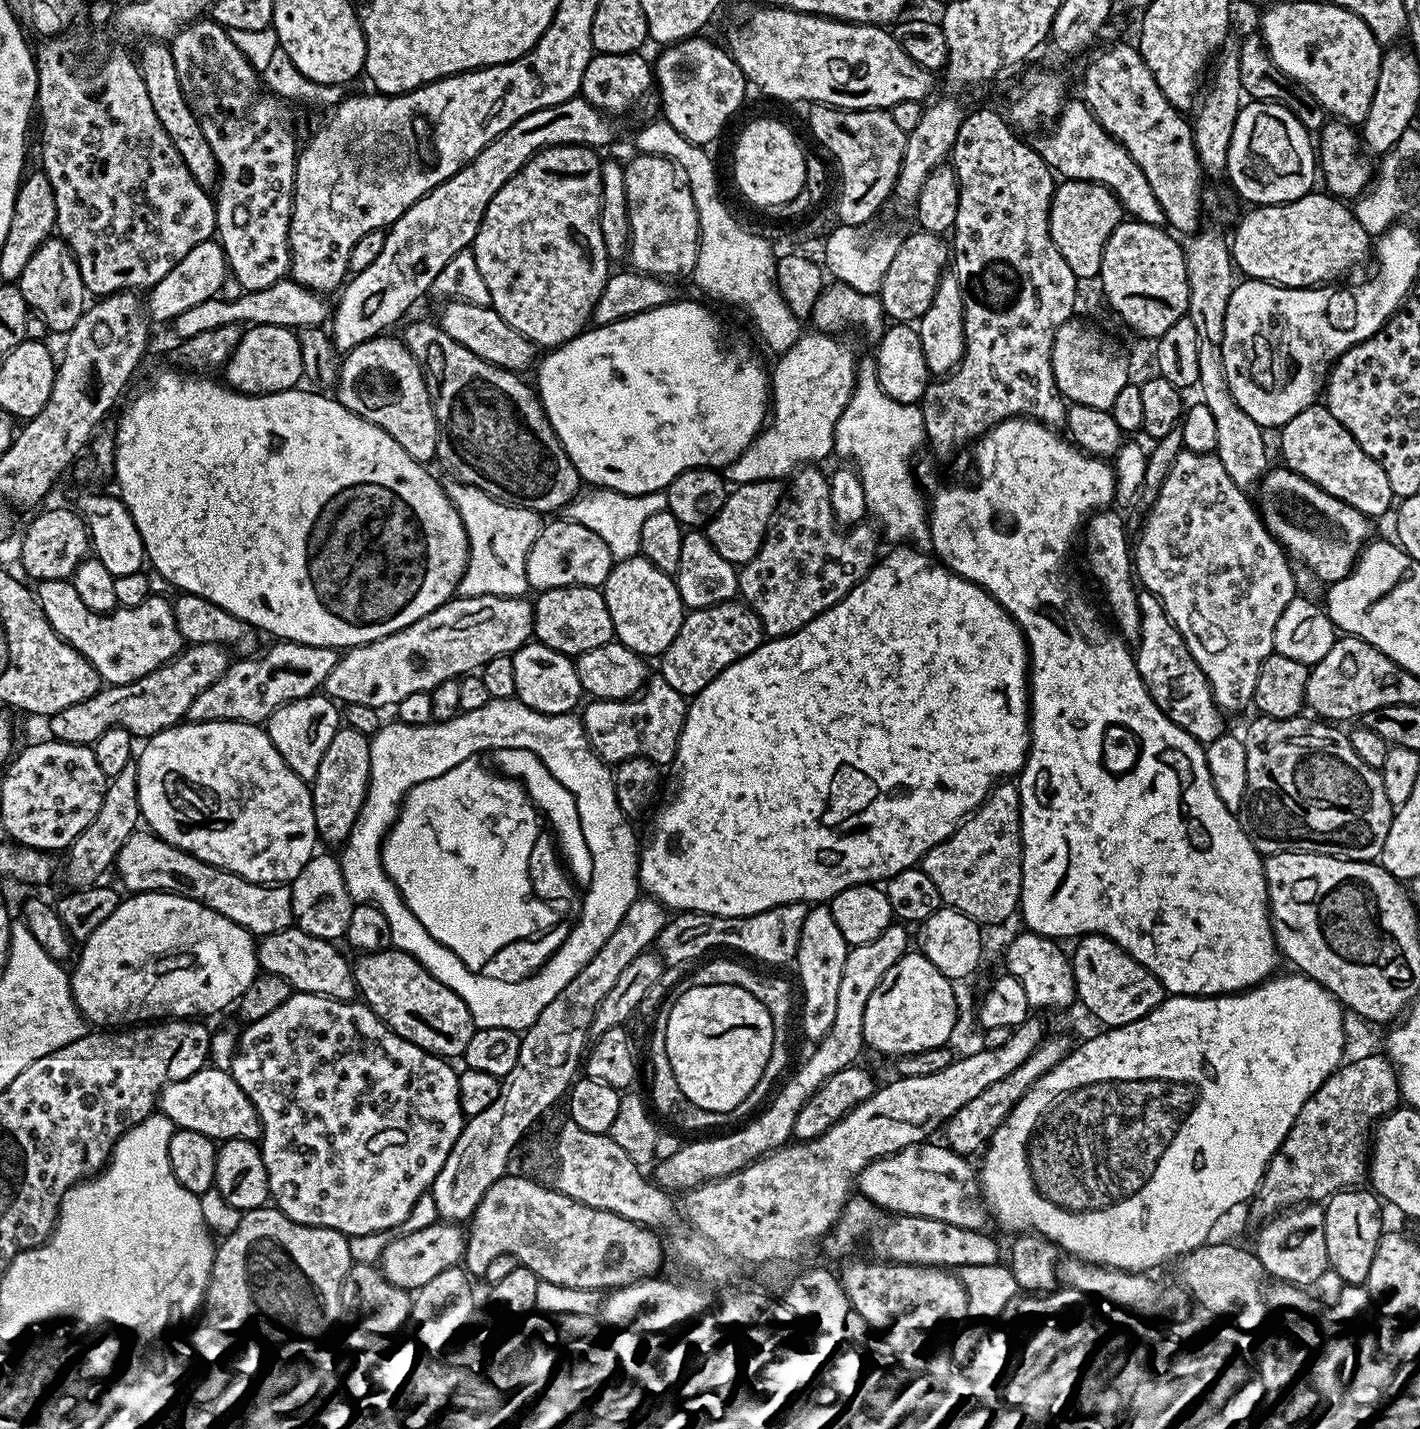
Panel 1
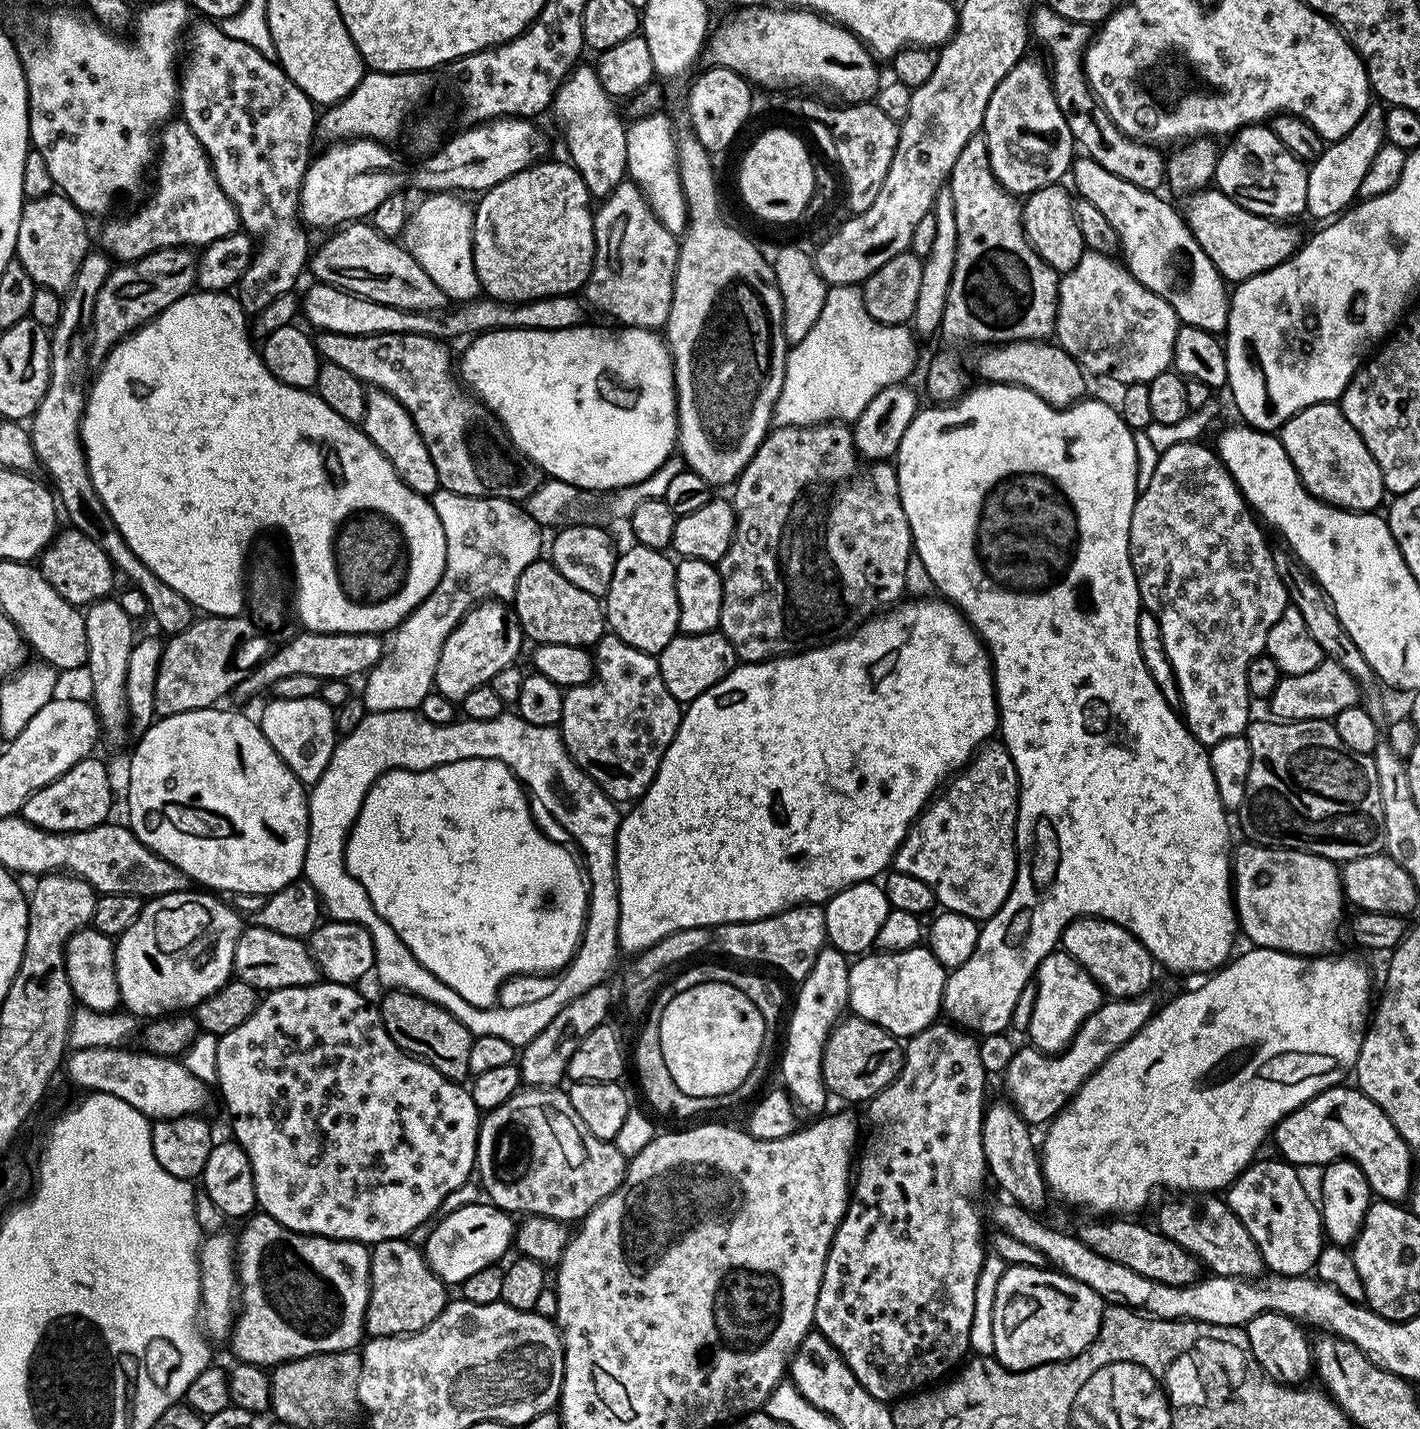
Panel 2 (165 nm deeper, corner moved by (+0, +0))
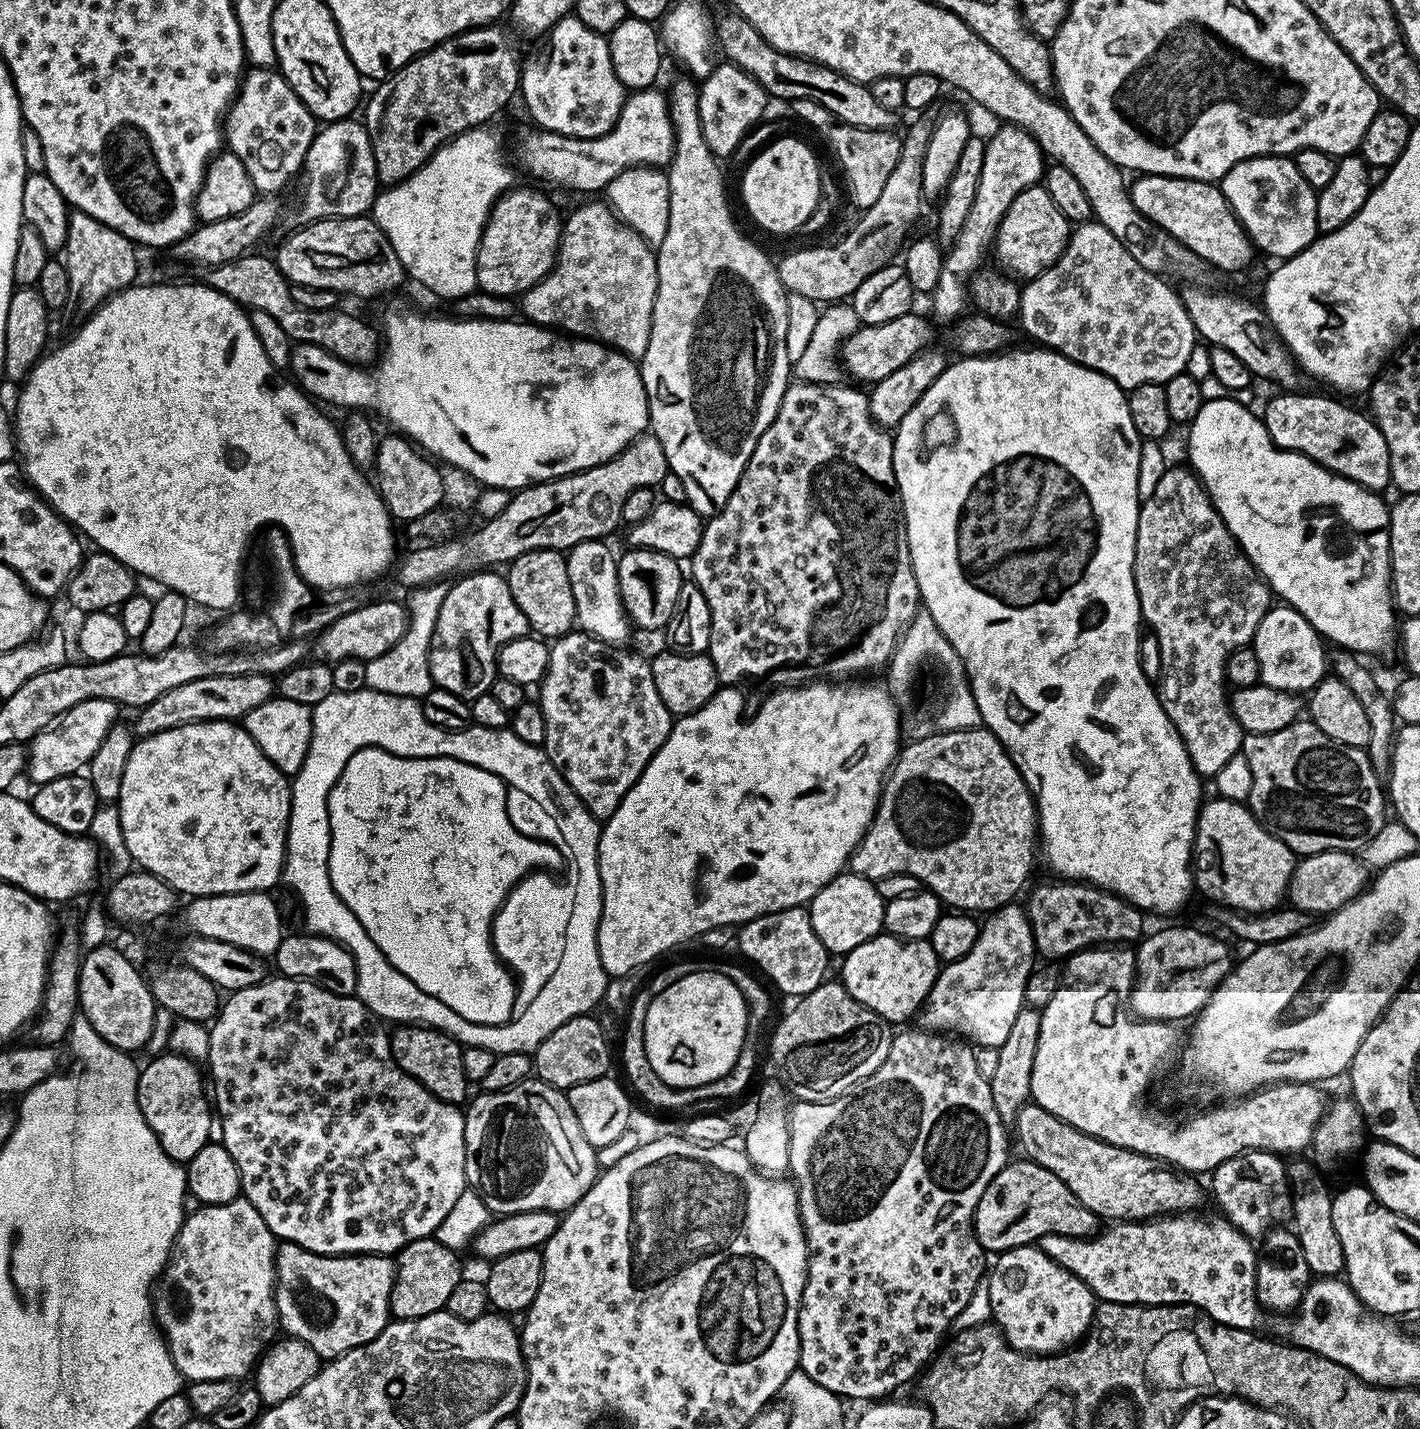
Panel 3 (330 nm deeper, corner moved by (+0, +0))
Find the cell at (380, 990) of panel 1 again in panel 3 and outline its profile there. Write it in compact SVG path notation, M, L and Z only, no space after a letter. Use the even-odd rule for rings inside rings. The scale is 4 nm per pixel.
M400 1026L395 1031L390 1036L392 1057L401 1070L426 1086L426 1090L430 1090L430 1094L434 1094L442 1102L463 1105L470 1096L470 1082L466 1078L466 1070L462 1070L464 1048L460 1041L447 1032L438 1032L427 1026Z

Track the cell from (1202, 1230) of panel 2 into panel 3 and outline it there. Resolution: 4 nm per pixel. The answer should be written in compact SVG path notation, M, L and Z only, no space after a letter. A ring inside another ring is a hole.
M1028 1102L1017 1114L1014 1121L1016 1136L1020 1139L1020 1148L1027 1159L1032 1160L1038 1166L1050 1170L1050 1174L1058 1174L1066 1186L1070 1186L1070 1194L1086 1206L1094 1215L1099 1216L1104 1222L1131 1222L1133 1220L1155 1220L1162 1216L1175 1216L1188 1214L1206 1200L1206 1188L1199 1184L1197 1177L1190 1172L1181 1172L1171 1166L1162 1166L1161 1161L1153 1156L1143 1156L1137 1152L1131 1152L1125 1148L1119 1148L1113 1144L1107 1144L1105 1140L1094 1138L1042 1110L1034 1102Z

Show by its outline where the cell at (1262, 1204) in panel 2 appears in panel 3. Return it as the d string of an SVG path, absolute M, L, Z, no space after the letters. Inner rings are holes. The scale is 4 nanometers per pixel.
M1243 1152L1240 1156L1222 1162L1210 1173L1210 1196L1216 1199L1219 1215L1234 1225L1243 1236L1263 1238L1273 1228L1283 1225L1289 1219L1292 1210L1292 1192L1285 1161L1275 1152Z

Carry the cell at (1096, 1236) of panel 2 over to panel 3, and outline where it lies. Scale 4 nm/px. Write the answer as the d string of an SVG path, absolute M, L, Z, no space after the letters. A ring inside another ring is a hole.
M1020 1158L1017 1164L1005 1164L990 1182L972 1215L972 1228L985 1253L999 1254L1021 1248L1023 1244L1035 1245L1046 1234L1062 1234L1079 1240L1095 1236L1101 1231L1102 1221L1070 1194L1070 1186L1058 1174L1050 1174L1050 1170L1034 1161Z

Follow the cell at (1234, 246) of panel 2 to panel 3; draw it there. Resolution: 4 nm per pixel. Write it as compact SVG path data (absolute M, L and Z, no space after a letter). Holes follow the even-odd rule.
M1147 174L1137 175L1133 180L1136 181L1131 181L1130 191L1139 212L1157 225L1159 231L1169 232L1178 243L1198 254L1205 265L1213 264L1224 272L1240 272L1251 262L1253 242L1215 183Z

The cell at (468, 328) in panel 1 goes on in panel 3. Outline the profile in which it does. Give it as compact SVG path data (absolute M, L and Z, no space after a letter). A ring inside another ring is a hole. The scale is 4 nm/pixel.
M362 215L356 217L342 217L340 219L327 219L327 220L316 220L310 224L306 224L295 229L297 231L293 234L289 240L284 240L280 244L280 249L274 252L274 259L278 270L285 278L287 278L293 285L301 288L321 288L322 290L330 290L337 294L343 294L343 292L353 292L356 296L376 296L379 292L392 292L396 287L399 286L403 280L406 280L406 273L402 262L398 258L398 254L394 254L394 246L390 246L390 242L386 238L386 234L380 227L376 225L375 220L372 219L371 215Z

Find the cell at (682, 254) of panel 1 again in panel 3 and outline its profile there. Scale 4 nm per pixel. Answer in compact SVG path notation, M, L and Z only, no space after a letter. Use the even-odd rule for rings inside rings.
M592 198L589 199L592 200L589 202L589 204L580 204L577 206L576 209L573 210L572 213L567 213L566 219L563 221L562 227L560 229L560 248L558 251L556 251L556 262L553 268L549 270L545 276L542 277L542 279L532 288L529 288L527 292L523 293L519 297L518 300L518 308L520 311L520 308L522 311L524 311L523 319L525 321L541 325L546 328L550 328L553 330L559 330L561 333L564 334L571 334L577 338L587 338L589 340L599 340L601 344L607 344L608 347L616 349L617 352L624 353L625 356L630 356L633 358L639 358L641 356L644 356L646 354L646 346L650 346L650 322L652 321L652 315L654 314L654 298L656 297L656 291L658 290L658 266L656 265L656 254L653 248L653 245L649 244L647 240L644 240L637 232L635 232L629 224L624 223L623 220L620 219L619 216L616 215L615 212L612 211L611 207L607 203L601 202L599 204L599 199Z

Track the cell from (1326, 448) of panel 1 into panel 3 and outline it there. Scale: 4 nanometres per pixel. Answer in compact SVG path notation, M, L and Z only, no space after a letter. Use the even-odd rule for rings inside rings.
M1288 390L1283 394L1284 396L1276 396L1268 405L1265 406L1264 412L1262 411L1262 419L1266 430L1270 434L1273 444L1277 448L1287 448L1290 452L1300 452L1304 456L1309 456L1314 462L1318 462L1322 467L1328 468L1331 472L1337 472L1339 476L1350 478L1354 482L1358 482L1362 487L1369 488L1371 492L1383 493L1384 487L1389 487L1392 484L1392 475L1390 474L1390 450L1386 450L1386 438L1382 438L1382 430L1378 430L1375 420L1371 415L1359 412L1356 408L1351 408L1348 404L1343 404L1340 400L1331 400L1328 396L1299 396L1301 393L1296 390Z

